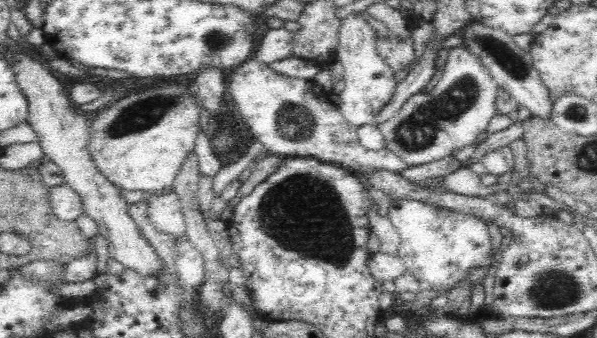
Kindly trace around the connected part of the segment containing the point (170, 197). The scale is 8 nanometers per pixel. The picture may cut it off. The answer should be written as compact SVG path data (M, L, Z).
M167 192L156 199L149 200L148 218L160 231L169 233L174 237L185 235L186 226L182 202L174 192Z

